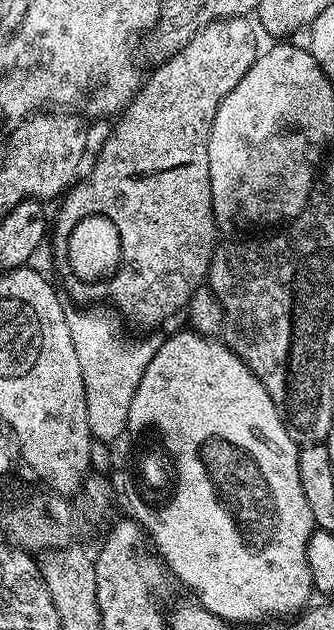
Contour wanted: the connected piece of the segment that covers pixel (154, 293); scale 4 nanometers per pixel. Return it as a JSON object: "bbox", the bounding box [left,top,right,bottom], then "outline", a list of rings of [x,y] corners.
{"bbox":[53,16,257,328],"outline":[[[234,16],[228,20],[215,20],[209,26],[205,26],[188,44],[184,44],[177,54],[166,57],[162,61],[160,68],[155,73],[146,77],[145,83],[136,94],[130,107],[126,109],[114,121],[115,129],[111,132],[111,137],[103,144],[103,149],[99,152],[99,157],[95,160],[95,165],[91,168],[91,173],[87,177],[71,185],[62,197],[63,205],[59,208],[59,213],[53,216],[53,236],[55,232],[55,268],[59,271],[59,276],[63,279],[63,284],[67,287],[67,292],[75,302],[110,302],[116,309],[119,309],[132,325],[140,324],[143,328],[151,328],[154,324],[162,322],[166,316],[171,316],[174,312],[182,313],[186,309],[189,298],[193,290],[204,287],[207,271],[211,269],[211,259],[215,253],[217,237],[215,228],[217,221],[213,214],[211,205],[211,187],[209,186],[209,134],[213,126],[213,118],[217,114],[217,106],[245,78],[249,66],[253,66],[257,55],[255,48],[255,32],[251,29],[252,21],[242,16]]]}

